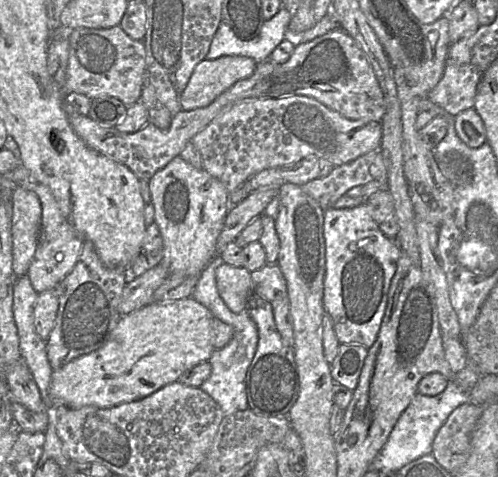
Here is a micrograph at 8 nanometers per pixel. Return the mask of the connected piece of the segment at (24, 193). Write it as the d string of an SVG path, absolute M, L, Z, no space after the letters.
M20 186L12 193L12 256L17 277L27 275L41 229L41 203L33 191Z

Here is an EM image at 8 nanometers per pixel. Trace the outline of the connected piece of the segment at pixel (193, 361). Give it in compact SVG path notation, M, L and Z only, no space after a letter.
M191 297L152 302L121 316L99 349L52 371L48 406L110 408L153 394L177 381L185 371L209 360L215 350L212 343L213 318L205 306Z

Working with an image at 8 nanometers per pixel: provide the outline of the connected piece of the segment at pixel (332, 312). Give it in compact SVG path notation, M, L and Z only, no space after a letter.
M364 201L355 208L330 207L324 213L326 273L323 306L332 318L338 341L361 344L366 348L375 343L388 304L388 293L397 270L401 249L396 240L387 238Z

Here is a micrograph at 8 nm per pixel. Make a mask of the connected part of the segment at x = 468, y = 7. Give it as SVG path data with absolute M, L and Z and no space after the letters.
M461 1L446 16L449 19L450 45L473 34L480 27L474 2Z

